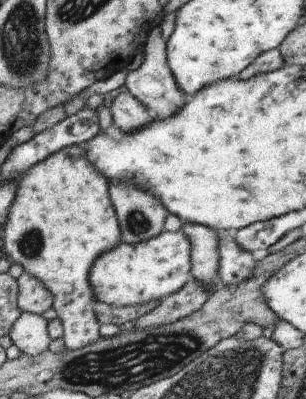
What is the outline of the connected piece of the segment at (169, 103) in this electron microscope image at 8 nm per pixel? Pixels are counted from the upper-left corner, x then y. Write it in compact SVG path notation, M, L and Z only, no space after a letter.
M158 27L150 28L143 39L143 60L140 66L133 71L129 71L124 79L124 87L126 87L127 92L150 111L156 121L172 117L187 102L184 100L184 93L175 84L168 67L165 41Z

